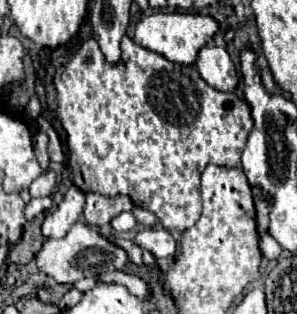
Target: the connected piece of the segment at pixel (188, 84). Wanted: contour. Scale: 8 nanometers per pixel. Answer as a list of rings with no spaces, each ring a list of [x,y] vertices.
[[[130,37],[122,39],[122,59],[118,65],[110,65],[104,57],[102,51],[98,49],[98,43],[94,39],[84,41],[84,45],[80,47],[80,51],[70,59],[70,63],[66,65],[64,73],[60,75],[58,83],[56,83],[56,91],[58,91],[58,109],[56,115],[64,125],[64,131],[68,135],[68,151],[70,151],[70,159],[68,165],[72,169],[72,181],[74,185],[78,185],[84,193],[100,193],[106,197],[116,197],[116,195],[128,195],[132,199],[134,205],[144,207],[148,211],[152,211],[160,225],[168,231],[186,231],[190,229],[190,225],[194,225],[202,213],[202,201],[200,201],[200,173],[204,171],[206,165],[214,163],[214,165],[224,165],[224,167],[242,167],[240,155],[242,149],[246,145],[246,139],[254,127],[252,115],[250,115],[250,105],[240,99],[234,93],[222,93],[216,89],[210,89],[210,85],[206,85],[206,81],[202,81],[200,73],[192,67],[192,65],[180,65],[180,63],[172,63],[166,57],[148,51],[140,45],[136,45]]]

